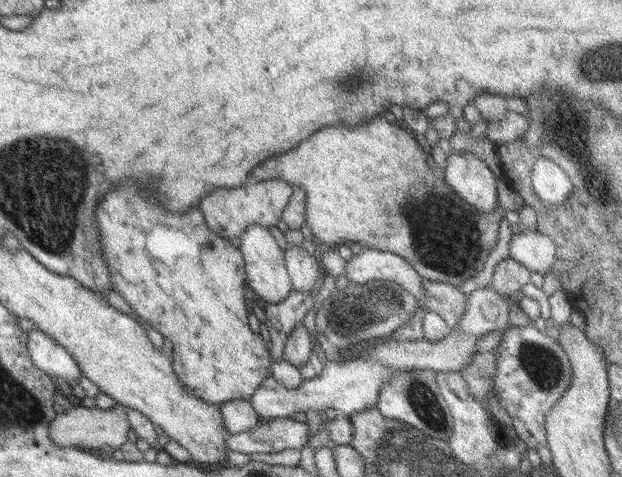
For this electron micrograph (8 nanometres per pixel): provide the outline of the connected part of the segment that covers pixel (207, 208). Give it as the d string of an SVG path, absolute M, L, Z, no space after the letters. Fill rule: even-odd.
M281 180L249 181L237 188L215 188L199 199L197 208L204 217L204 223L218 238L240 237L247 226L275 226L281 220L281 211L291 199L293 188Z

